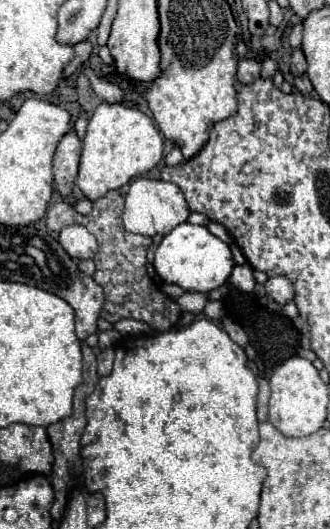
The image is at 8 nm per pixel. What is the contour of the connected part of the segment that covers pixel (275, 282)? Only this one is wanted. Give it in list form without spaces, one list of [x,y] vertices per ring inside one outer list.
[[[270,277],[266,283],[266,293],[280,305],[286,305],[294,299],[294,285],[288,277]]]

